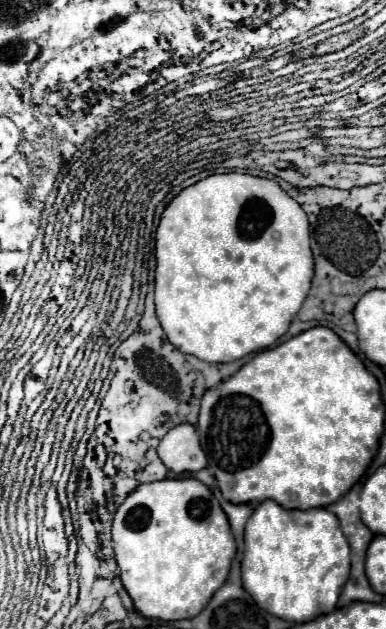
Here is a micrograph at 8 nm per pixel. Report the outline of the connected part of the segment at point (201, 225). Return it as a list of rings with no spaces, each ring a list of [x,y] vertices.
[[[228,172],[228,174],[212,174],[206,176],[204,180],[184,188],[180,194],[176,194],[164,208],[160,216],[160,224],[156,228],[156,316],[168,336],[168,340],[184,354],[192,354],[204,362],[220,364],[220,362],[234,362],[240,360],[252,352],[264,350],[280,336],[288,332],[288,326],[300,306],[304,304],[304,298],[308,296],[310,282],[314,278],[314,262],[312,262],[312,250],[310,250],[310,226],[308,226],[308,216],[304,214],[302,206],[284,194],[284,190],[270,178],[256,178],[250,174],[238,174],[238,172]]]

